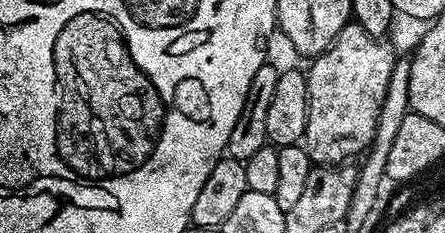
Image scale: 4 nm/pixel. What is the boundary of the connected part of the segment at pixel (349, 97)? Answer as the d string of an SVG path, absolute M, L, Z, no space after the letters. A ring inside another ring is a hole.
M346 24L337 38L321 55L310 61L311 69L306 69L307 97L309 98L309 118L305 126L302 143L307 149L312 165L338 166L350 161L350 156L366 153L374 140L378 115L385 101L390 75L397 59L397 52L387 45L383 38L371 36L359 24Z

